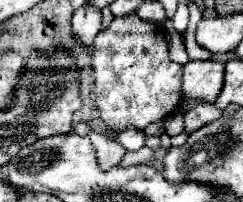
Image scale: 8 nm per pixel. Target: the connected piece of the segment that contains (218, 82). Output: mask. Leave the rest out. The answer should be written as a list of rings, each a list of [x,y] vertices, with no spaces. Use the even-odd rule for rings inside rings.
[[[190,60],[182,66],[182,94],[180,108],[184,112],[190,100],[216,102],[224,84],[224,64],[216,60]]]

